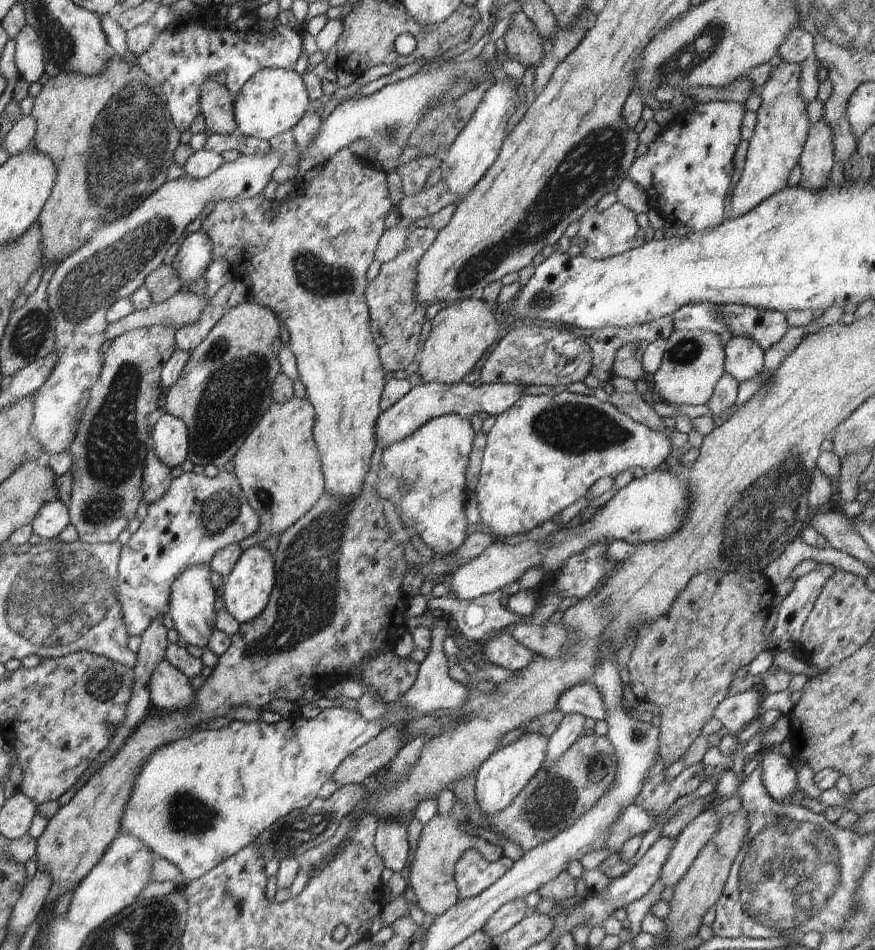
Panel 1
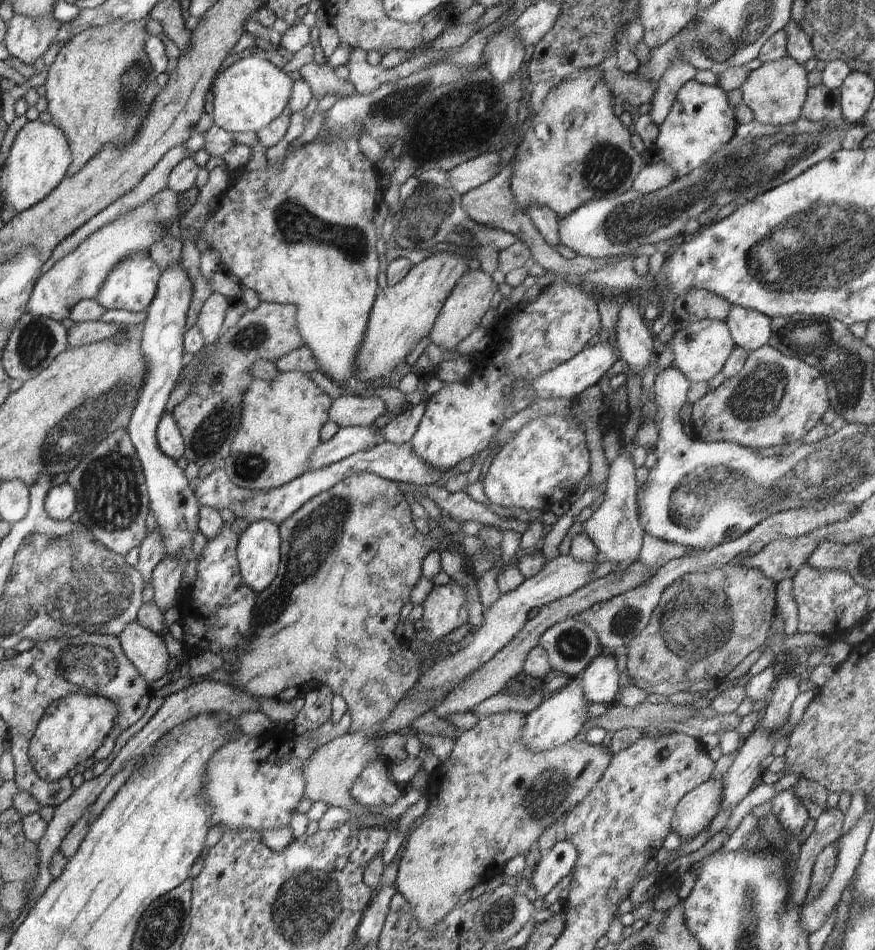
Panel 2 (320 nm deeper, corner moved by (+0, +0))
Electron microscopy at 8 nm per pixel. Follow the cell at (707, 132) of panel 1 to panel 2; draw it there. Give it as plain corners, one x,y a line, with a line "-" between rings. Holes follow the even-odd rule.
695,79
689,80
683,84
676,94
670,114
666,120
659,126
659,137
653,150
662,154
662,161
668,163
675,172
675,180
690,174
692,170
698,168
718,150
724,146
736,134
738,125
734,118
734,109
728,104
726,92
716,85
705,85
698,83

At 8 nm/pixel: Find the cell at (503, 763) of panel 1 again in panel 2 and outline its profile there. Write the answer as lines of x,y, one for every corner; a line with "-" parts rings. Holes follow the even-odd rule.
573,677
570,683
554,692
548,700
543,700
538,708
528,714
522,731
526,746
535,751
545,751
571,741
583,730
589,718
588,706
591,704
585,697
581,677

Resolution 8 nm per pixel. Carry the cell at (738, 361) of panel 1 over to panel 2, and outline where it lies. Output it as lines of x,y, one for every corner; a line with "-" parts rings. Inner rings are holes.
731,305
725,323
735,344
746,350
748,354
769,344
773,331
771,318
757,310

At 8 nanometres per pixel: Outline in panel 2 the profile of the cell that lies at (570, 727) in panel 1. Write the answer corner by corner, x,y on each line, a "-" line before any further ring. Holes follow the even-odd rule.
611,651
596,655
580,674
585,697
591,702
612,706
620,690
616,658

